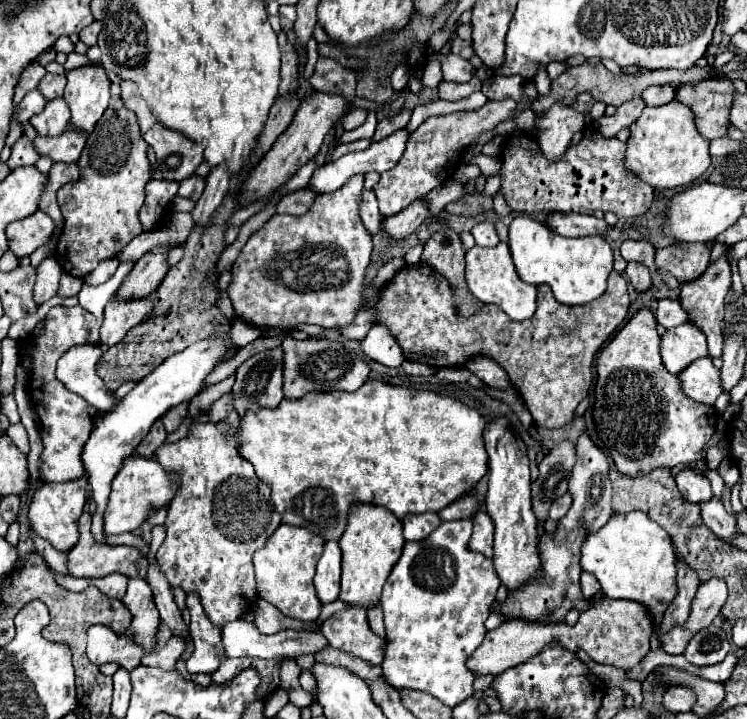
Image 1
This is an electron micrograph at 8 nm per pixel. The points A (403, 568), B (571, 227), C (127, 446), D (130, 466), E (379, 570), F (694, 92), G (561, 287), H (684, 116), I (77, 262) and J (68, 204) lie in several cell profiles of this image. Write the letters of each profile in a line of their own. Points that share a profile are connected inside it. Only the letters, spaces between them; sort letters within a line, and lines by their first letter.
A
B
C
D
E
F
G
H
I J

